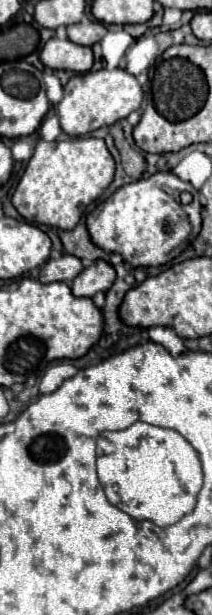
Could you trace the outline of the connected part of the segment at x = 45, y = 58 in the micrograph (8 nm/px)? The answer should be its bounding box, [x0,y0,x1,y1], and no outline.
[40,37,92,73]

